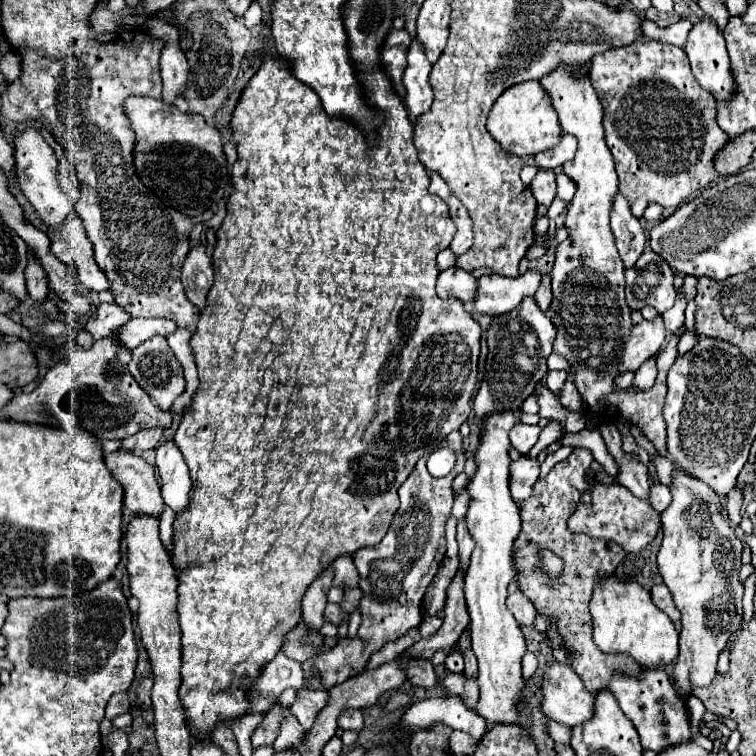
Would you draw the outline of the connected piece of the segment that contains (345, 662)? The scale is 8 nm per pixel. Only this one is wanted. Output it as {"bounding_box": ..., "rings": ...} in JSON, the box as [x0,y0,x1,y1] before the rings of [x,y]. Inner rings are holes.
{"bounding_box":[314,431,466,687],"rings":[[[458,431],[446,437],[446,447],[456,453],[456,467],[446,477],[436,479],[428,473],[426,459],[422,457],[412,475],[400,487],[400,509],[396,511],[384,539],[374,547],[362,547],[354,553],[354,563],[360,573],[360,589],[364,593],[360,601],[362,625],[358,629],[358,637],[342,639],[332,651],[314,659],[314,665],[328,687],[364,671],[370,655],[382,649],[384,643],[400,639],[408,629],[422,623],[424,593],[438,573],[446,553],[444,527],[454,503],[452,481],[464,471],[466,461],[462,451],[462,435]]]}

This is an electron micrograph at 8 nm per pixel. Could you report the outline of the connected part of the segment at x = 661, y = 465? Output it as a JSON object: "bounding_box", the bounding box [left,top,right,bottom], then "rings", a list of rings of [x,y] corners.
{"bounding_box":[654,457,674,487],"rings":[[[656,457],[654,467],[656,467],[656,475],[658,475],[660,483],[666,485],[666,487],[670,487],[670,483],[672,483],[672,469],[674,469],[672,461],[666,459],[666,457]]]}

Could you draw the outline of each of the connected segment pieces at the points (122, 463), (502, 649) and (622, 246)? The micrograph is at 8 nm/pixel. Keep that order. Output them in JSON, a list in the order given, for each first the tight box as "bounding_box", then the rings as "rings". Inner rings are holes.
[{"bounding_box":[104,449,164,517],"rings":[[[126,449],[104,453],[104,463],[124,487],[124,507],[128,507],[132,513],[160,517],[164,503],[152,465]]]},{"bounding_box":[464,411,526,725],"rings":[[[500,411],[484,419],[484,433],[474,449],[476,473],[470,479],[466,493],[470,495],[466,529],[474,539],[476,547],[472,551],[470,567],[464,577],[466,605],[470,613],[472,627],[472,649],[478,659],[478,687],[480,699],[476,703],[476,713],[490,723],[516,725],[520,719],[520,707],[526,699],[526,679],[522,675],[522,657],[526,653],[524,635],[506,609],[508,585],[516,577],[514,563],[514,543],[520,533],[520,509],[510,495],[510,429],[520,423],[522,411]]]},{"bounding_box":[612,193,646,267],"rings":[[[620,193],[614,199],[612,231],[616,235],[616,247],[624,261],[624,267],[632,267],[638,261],[638,257],[644,253],[646,233],[644,233],[640,221],[632,215],[628,201]]]}]

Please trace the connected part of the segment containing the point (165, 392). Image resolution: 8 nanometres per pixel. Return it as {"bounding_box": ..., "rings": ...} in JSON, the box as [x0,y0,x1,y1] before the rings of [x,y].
{"bounding_box":[128,337,186,411],"rings":[[[152,337],[152,339],[144,341],[142,345],[138,345],[132,351],[132,361],[130,361],[128,369],[130,369],[132,377],[140,383],[140,387],[160,405],[162,411],[170,411],[174,399],[184,393],[186,381],[184,381],[182,365],[176,359],[174,351],[168,347],[168,343],[166,343],[164,337]]]}

